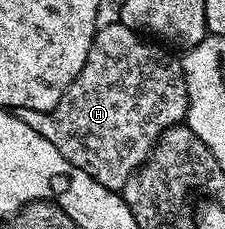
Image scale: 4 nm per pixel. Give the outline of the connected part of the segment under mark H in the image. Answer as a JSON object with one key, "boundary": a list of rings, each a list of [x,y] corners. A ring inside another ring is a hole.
{"boundary":[[[120,21],[99,27],[82,72],[55,108],[18,111],[20,119],[38,136],[46,136],[74,168],[82,168],[86,176],[98,180],[107,190],[123,191],[128,177],[147,160],[162,132],[181,125],[188,117],[183,65],[172,62],[167,49],[148,42]]]}

